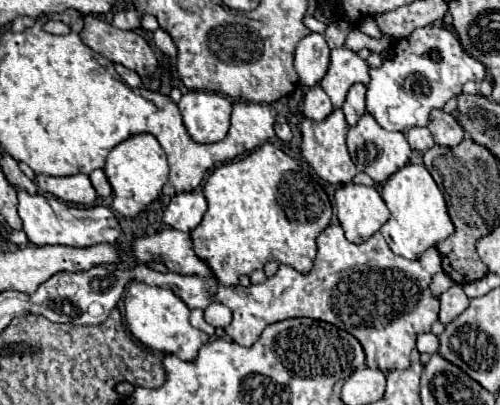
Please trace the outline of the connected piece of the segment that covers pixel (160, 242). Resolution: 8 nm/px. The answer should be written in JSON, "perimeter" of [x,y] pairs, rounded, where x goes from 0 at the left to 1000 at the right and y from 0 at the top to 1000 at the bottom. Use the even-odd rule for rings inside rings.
{"perimeter":[[[328,565],[304,585],[276,590],[264,605],[264,625],[284,649],[324,644],[348,674],[388,674],[396,684],[428,684],[420,659],[404,649],[384,620],[384,600],[376,580],[352,565]]]}

